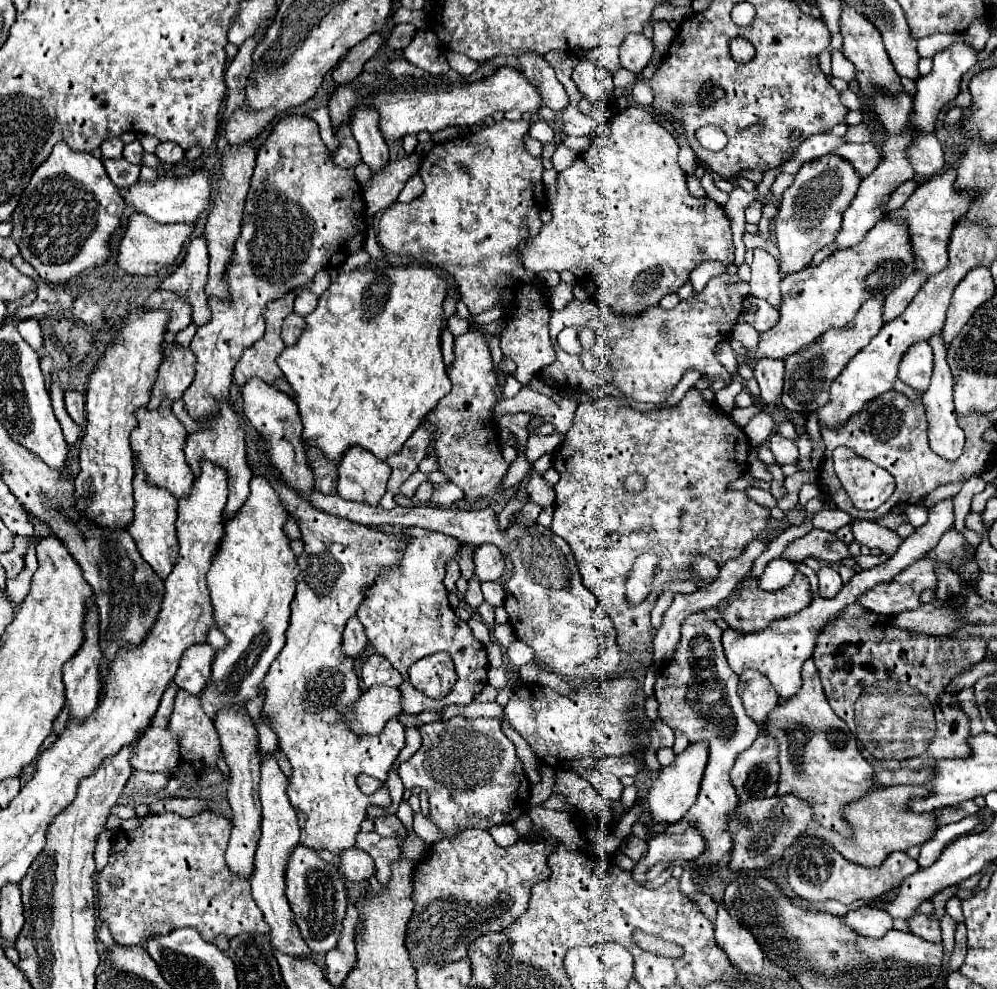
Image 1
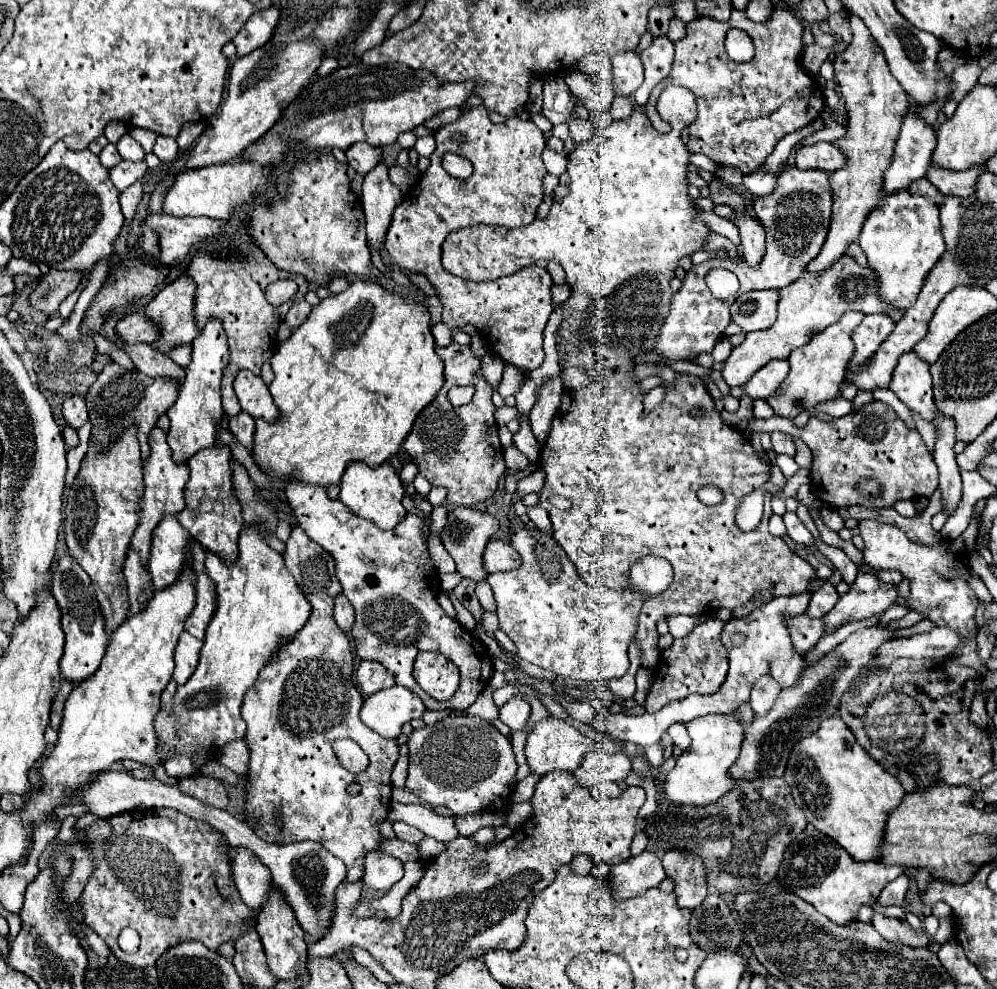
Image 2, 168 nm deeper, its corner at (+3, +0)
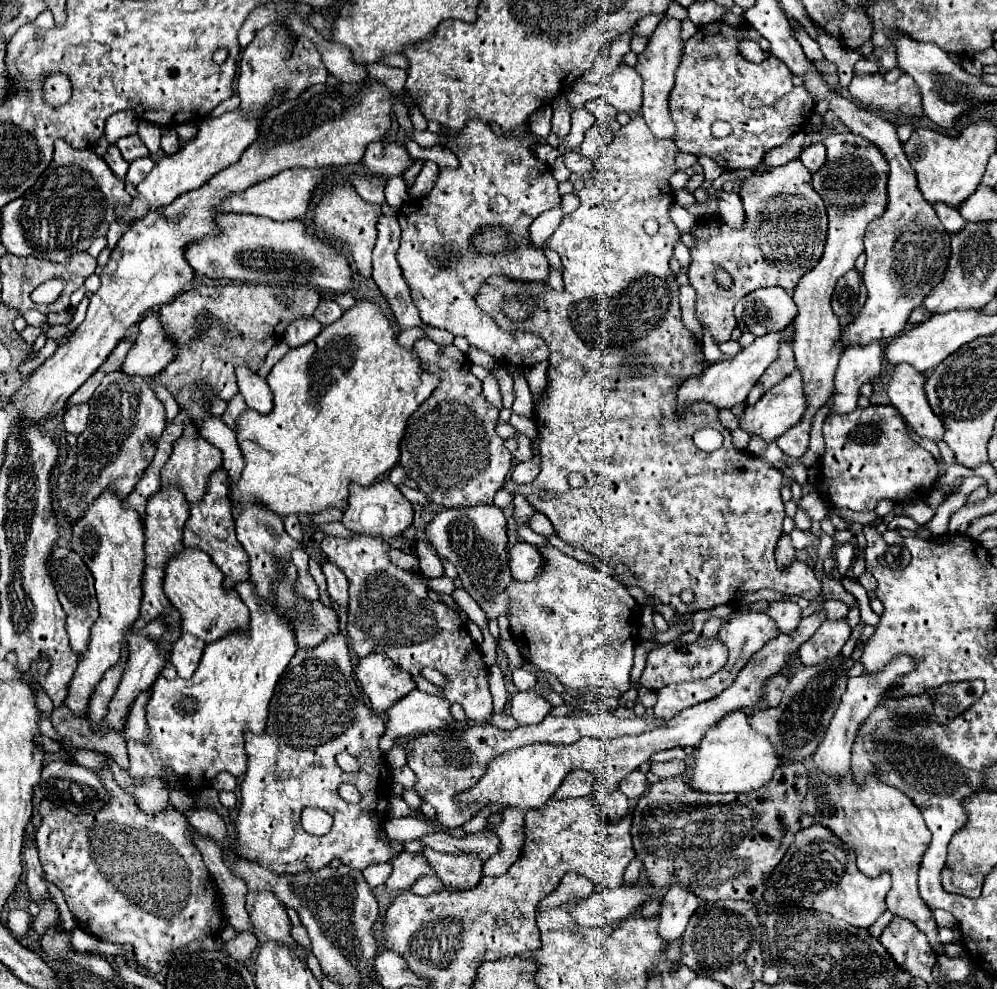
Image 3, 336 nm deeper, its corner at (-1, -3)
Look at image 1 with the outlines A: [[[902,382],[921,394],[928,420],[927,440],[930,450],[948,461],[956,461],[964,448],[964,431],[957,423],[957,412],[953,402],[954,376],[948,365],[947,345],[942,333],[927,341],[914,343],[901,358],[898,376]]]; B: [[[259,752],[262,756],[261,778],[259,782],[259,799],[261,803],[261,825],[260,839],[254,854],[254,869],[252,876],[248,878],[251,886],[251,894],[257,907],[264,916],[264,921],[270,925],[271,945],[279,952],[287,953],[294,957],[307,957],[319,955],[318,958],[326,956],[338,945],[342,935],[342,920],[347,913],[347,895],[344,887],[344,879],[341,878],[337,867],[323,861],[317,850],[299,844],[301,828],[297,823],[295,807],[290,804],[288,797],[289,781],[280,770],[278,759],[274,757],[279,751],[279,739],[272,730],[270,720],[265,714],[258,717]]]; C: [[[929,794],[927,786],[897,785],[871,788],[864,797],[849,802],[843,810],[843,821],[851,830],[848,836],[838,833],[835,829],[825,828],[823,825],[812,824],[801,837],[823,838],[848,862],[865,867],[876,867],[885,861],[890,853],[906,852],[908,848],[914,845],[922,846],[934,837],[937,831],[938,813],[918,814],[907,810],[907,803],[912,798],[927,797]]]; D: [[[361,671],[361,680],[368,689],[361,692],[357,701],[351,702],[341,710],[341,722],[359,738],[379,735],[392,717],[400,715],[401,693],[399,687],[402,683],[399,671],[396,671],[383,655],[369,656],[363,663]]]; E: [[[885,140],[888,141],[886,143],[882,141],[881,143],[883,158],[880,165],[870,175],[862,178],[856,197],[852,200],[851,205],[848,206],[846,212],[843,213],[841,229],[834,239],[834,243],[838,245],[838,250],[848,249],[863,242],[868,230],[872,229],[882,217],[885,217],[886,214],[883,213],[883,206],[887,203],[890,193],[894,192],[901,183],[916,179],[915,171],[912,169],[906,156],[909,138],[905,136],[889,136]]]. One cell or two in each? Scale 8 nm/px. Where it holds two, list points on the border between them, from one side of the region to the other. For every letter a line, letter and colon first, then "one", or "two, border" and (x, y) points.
A: two, border (928, 342), (932, 349), (932, 372), (927, 389), (921, 394)
B: two, border (299, 844), (290, 852), (287, 860), (285, 896), (310, 955)
C: one
D: two, border (368, 688), (373, 684), (384, 684), (398, 688)
E: one

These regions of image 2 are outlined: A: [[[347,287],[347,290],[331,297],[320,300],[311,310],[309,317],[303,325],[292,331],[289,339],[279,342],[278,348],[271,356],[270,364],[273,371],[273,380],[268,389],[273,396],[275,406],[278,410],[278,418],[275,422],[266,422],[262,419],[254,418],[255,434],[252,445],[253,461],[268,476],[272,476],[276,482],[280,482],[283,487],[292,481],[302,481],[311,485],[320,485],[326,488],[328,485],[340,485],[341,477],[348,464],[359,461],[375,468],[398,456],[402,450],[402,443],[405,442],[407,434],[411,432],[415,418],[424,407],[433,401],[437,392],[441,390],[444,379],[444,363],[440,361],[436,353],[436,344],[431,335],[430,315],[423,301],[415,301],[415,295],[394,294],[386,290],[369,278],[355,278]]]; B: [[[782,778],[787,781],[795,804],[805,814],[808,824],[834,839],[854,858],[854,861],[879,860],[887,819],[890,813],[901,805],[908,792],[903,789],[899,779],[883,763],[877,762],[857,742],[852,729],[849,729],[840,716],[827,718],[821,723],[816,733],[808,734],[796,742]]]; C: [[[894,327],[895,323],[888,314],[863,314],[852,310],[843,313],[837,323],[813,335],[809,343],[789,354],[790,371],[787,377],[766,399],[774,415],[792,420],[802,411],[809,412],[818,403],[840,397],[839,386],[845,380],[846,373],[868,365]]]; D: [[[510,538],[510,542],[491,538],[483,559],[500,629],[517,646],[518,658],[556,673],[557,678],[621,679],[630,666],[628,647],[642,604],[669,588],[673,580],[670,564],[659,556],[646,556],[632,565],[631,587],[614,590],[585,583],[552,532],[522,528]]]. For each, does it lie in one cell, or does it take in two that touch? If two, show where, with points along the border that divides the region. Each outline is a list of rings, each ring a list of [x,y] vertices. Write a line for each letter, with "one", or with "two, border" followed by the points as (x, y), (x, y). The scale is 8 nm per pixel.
A: one
B: one
C: two, border (864, 314), (850, 333), (854, 350), (847, 364), (849, 370)
D: two, border (510, 541), (510, 545), (519, 555), (518, 567), (509, 571), (498, 571), (490, 574)

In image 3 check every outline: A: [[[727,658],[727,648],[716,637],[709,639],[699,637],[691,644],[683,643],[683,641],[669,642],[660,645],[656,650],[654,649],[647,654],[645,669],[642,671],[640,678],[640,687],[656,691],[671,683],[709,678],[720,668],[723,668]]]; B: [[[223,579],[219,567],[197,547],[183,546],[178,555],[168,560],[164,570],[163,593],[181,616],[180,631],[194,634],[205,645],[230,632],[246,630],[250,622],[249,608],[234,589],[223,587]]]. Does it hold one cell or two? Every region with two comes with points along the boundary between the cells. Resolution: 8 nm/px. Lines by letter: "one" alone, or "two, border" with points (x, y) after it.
A: one
B: one

